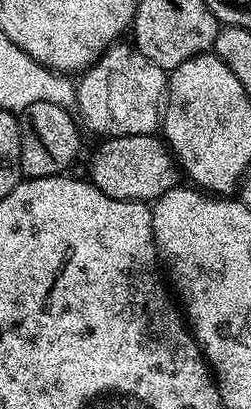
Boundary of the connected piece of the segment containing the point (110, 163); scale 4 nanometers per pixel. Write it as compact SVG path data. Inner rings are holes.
M157 134L116 135L101 142L90 159L88 174L89 182L100 189L100 193L117 199L153 201L179 186L180 168L170 148Z

